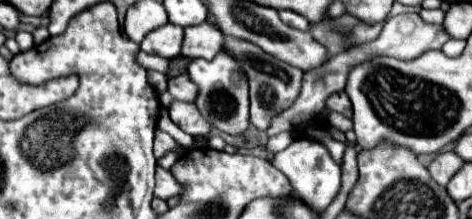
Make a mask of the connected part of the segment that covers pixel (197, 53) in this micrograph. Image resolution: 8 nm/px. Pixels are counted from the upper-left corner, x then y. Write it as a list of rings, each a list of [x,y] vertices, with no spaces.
[[[205,21],[201,25],[185,27],[185,41],[183,41],[181,55],[187,59],[203,57],[203,59],[211,61],[221,51],[223,43],[225,43],[225,39],[223,39],[221,29]]]

